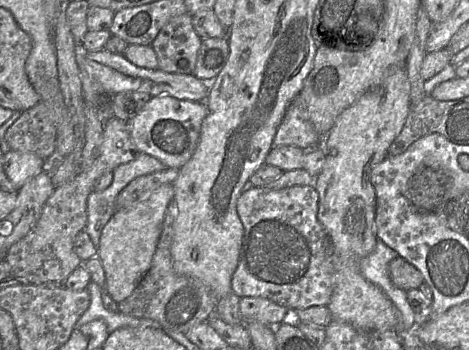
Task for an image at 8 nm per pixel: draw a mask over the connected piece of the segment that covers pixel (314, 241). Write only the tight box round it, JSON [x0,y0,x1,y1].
[231,185,336,311]

